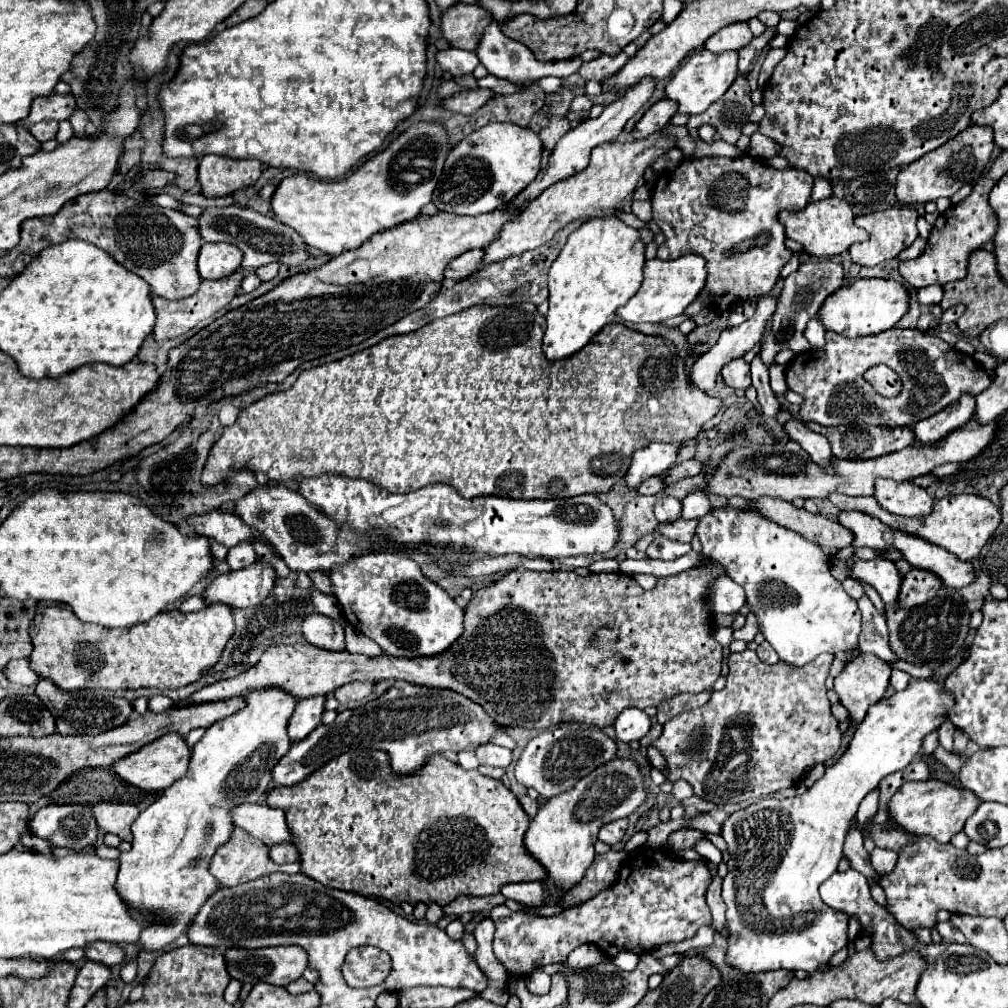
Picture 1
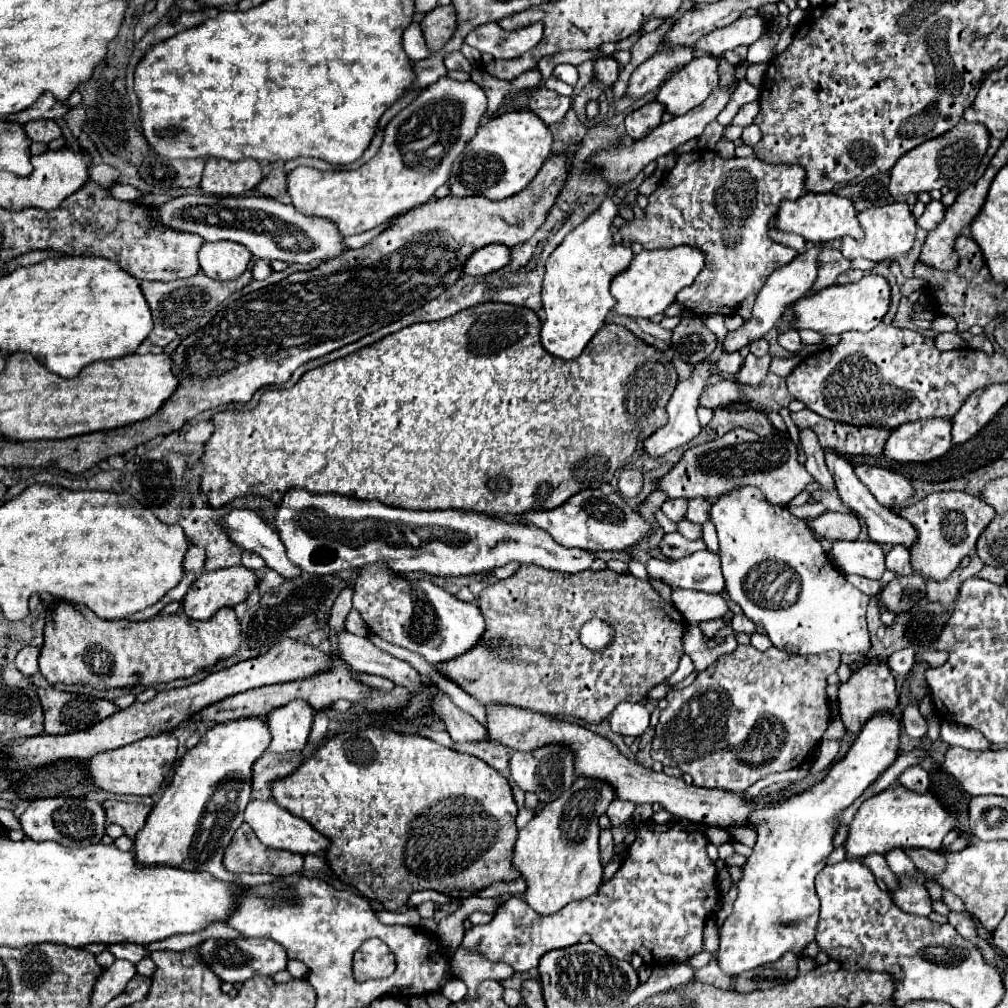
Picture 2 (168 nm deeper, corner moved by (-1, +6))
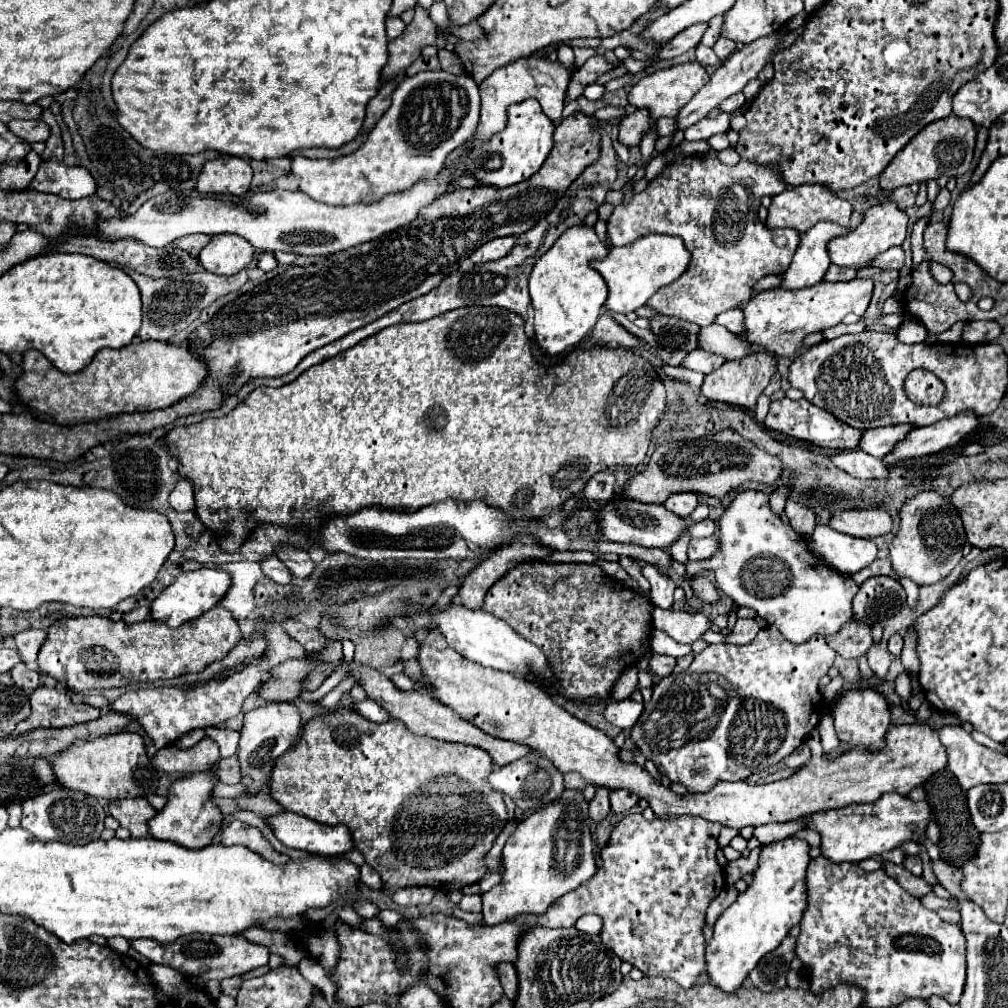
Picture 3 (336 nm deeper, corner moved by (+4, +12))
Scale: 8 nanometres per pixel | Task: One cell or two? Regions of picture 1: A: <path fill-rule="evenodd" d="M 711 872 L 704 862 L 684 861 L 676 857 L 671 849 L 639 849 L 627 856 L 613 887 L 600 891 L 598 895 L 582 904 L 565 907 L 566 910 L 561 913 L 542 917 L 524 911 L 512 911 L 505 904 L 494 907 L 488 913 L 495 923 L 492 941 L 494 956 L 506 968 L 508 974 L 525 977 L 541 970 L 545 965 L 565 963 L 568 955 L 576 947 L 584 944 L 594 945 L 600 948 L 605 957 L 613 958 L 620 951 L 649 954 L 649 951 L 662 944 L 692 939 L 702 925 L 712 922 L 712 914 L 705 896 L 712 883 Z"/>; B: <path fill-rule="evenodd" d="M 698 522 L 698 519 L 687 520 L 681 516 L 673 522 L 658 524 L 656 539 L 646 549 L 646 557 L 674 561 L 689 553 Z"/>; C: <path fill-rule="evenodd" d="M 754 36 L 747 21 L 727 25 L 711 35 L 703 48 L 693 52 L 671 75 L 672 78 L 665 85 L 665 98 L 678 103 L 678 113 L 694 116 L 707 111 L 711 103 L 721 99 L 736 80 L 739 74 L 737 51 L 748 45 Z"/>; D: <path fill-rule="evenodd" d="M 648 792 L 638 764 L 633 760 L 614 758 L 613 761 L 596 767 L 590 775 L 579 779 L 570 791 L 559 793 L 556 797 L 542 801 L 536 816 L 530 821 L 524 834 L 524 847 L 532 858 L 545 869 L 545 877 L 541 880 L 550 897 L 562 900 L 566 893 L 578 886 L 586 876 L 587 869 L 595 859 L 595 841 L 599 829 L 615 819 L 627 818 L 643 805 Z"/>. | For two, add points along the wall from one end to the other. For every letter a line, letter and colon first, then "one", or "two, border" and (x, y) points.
A: one
B: two, border (657, 534), (660, 533), (667, 538), (690, 544)
C: two, border (702, 48), (715, 53), (727, 50), (736, 52)
D: one

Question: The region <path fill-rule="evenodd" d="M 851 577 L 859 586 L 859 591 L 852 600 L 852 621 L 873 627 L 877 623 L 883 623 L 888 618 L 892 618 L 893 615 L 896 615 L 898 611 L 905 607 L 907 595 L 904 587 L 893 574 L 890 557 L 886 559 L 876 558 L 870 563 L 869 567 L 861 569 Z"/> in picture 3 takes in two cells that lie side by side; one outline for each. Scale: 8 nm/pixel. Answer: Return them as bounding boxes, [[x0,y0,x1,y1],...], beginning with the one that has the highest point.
[[851,558,893,586],[852,576,907,625]]

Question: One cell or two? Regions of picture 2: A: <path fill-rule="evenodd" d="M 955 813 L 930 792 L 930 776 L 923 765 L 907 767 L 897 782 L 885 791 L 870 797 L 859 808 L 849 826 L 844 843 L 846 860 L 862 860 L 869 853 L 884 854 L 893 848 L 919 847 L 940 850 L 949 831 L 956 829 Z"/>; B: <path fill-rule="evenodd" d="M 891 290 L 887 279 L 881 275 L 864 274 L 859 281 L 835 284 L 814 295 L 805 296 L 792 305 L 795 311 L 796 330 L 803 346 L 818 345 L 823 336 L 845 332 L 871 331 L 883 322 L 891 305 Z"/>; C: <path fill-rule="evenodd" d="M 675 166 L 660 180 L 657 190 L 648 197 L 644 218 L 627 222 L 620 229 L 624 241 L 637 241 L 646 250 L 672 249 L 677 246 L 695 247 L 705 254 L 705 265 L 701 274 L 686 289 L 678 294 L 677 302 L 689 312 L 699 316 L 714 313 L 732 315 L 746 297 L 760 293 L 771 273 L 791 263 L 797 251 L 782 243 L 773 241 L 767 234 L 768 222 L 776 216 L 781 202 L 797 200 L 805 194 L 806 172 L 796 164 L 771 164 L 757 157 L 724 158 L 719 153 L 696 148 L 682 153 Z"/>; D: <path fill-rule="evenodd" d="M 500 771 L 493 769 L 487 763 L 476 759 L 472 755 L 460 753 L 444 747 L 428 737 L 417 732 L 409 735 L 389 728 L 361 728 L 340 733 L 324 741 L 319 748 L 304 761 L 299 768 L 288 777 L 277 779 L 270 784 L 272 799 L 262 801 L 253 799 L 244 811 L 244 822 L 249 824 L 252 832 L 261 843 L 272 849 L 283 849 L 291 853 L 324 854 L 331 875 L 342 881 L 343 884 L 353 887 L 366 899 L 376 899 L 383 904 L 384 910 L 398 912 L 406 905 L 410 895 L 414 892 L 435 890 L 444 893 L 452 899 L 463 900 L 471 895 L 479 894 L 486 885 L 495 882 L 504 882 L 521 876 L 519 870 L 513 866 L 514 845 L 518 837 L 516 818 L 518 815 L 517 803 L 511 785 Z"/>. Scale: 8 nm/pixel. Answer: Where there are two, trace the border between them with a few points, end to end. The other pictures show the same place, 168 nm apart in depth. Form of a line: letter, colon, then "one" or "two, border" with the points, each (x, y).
A: two, border (897, 782), (917, 792), (929, 790)
B: two, border (797, 329), (811, 328), (823, 335)
C: one
D: two, border (273, 800), (288, 812), (306, 820), (328, 841), (328, 845), (323, 853)

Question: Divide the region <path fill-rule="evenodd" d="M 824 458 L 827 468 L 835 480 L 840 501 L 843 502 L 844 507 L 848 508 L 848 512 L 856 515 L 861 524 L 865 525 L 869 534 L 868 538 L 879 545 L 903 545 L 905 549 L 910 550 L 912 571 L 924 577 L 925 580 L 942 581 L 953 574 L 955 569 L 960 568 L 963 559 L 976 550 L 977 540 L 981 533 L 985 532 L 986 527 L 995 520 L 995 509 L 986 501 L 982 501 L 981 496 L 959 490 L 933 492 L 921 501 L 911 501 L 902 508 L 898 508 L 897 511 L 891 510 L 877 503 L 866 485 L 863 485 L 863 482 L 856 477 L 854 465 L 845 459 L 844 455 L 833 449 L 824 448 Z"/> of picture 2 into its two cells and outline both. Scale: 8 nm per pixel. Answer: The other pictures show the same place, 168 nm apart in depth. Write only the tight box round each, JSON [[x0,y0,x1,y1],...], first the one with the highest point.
[[824,448,918,550],[897,490,996,581]]

